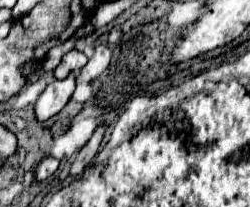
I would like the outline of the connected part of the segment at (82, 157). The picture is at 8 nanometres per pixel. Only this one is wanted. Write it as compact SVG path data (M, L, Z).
M99 126L95 132L93 132L93 136L89 138L89 142L77 152L77 156L75 156L75 160L73 160L73 164L71 164L71 176L77 176L77 174L81 174L85 168L87 168L87 164L93 160L93 156L97 154L97 150L99 150L99 144L101 144L101 140L103 140L103 134L105 134L105 128L103 126Z

